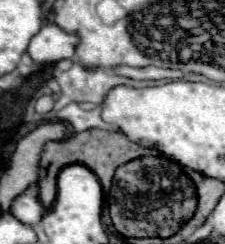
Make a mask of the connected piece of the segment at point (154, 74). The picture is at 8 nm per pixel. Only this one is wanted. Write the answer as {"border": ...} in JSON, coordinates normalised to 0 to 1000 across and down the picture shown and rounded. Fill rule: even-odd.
{"border":[[[649,270],[649,279],[507,279],[516,303],[569,311],[569,320],[604,320],[604,328],[711,328],[711,320],[764,320],[764,328],[800,328],[809,295],[800,287],[729,287],[729,279],[693,279],[693,270]]]}

